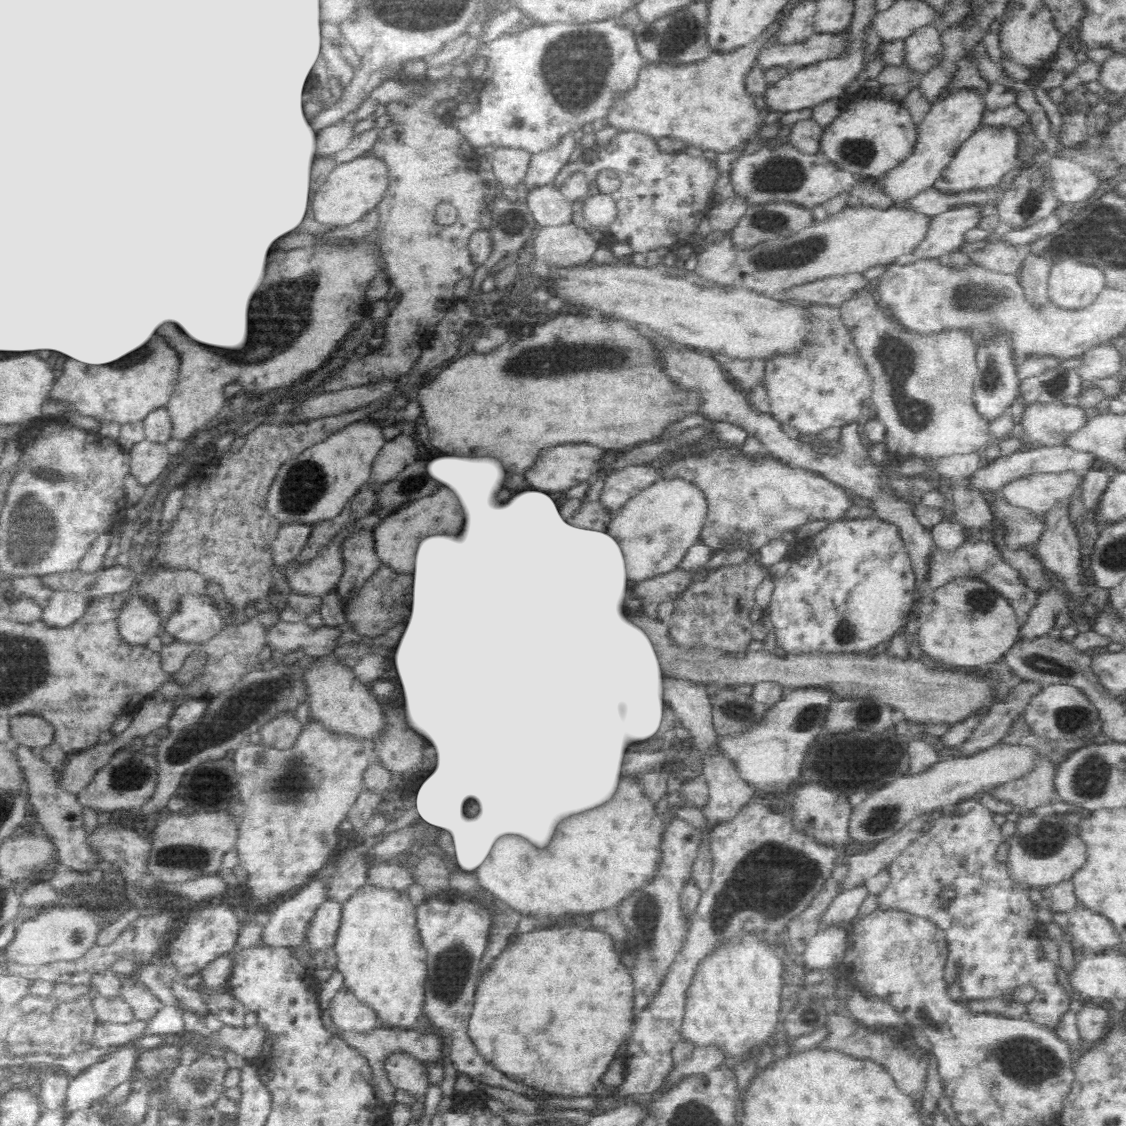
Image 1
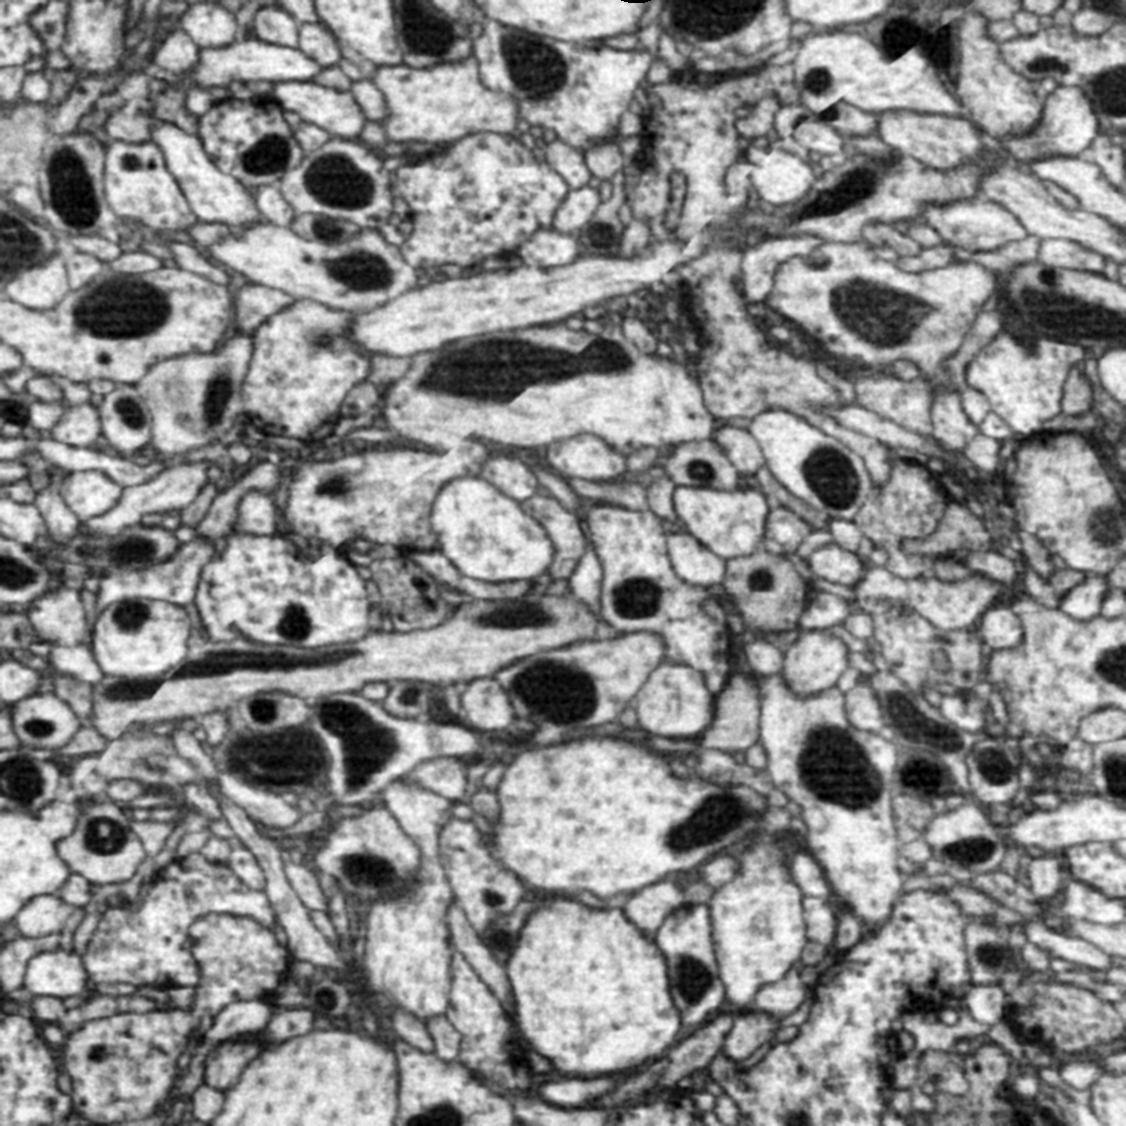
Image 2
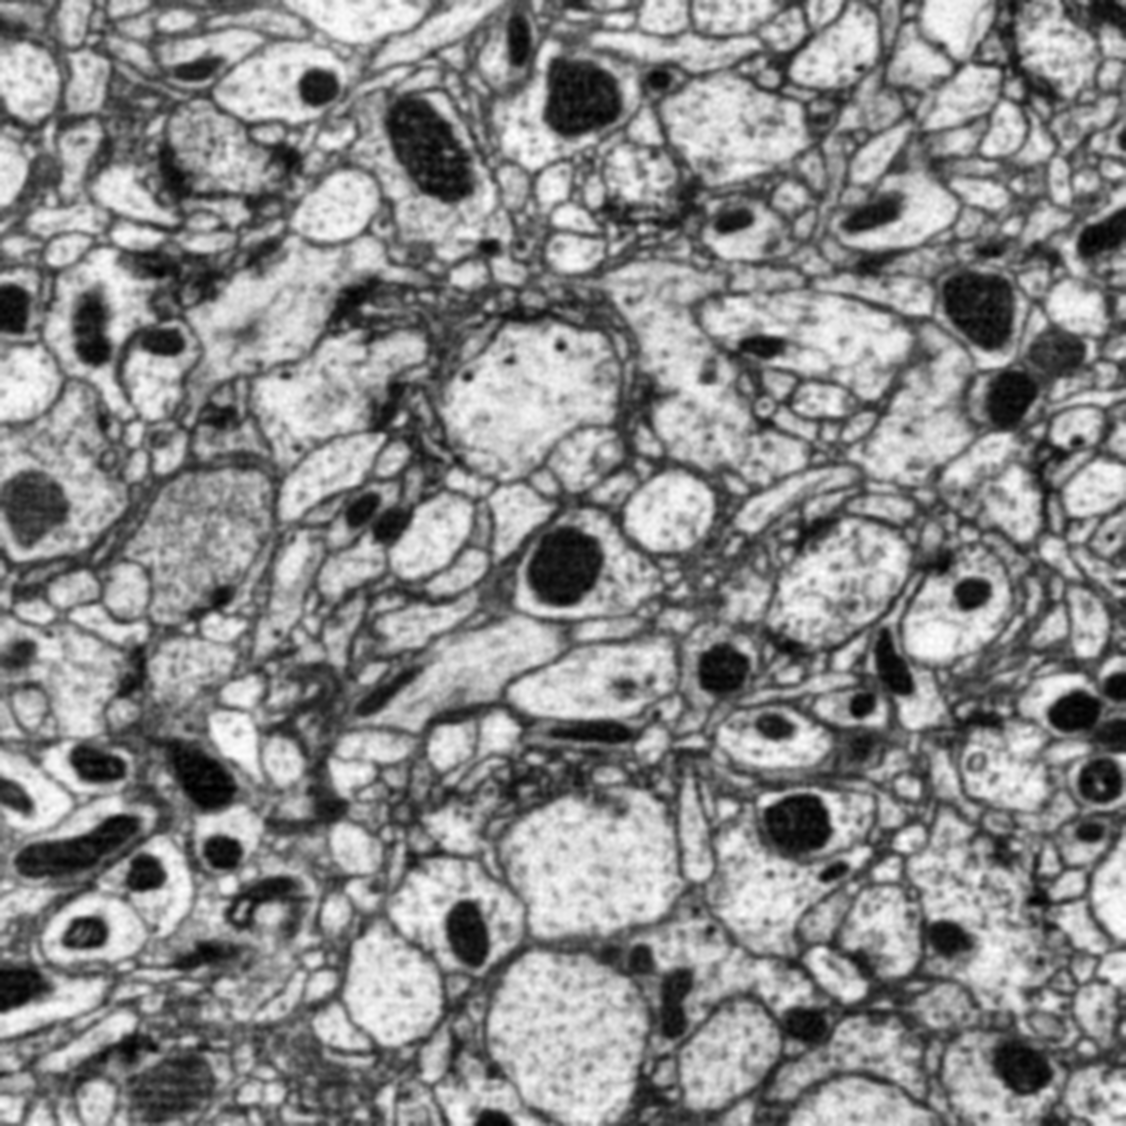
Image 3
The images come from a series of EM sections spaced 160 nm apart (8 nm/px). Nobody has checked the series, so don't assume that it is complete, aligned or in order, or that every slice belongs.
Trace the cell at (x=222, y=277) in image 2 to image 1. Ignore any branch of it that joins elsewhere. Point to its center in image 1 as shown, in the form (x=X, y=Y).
(x=944, y=233)

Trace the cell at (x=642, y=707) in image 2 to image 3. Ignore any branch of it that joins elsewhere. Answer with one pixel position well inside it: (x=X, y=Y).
(x=448, y=744)

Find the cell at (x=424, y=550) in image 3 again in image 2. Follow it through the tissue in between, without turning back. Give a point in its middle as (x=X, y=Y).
(x=732, y=524)

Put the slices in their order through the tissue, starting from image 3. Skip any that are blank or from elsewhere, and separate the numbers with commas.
3, 1, 2

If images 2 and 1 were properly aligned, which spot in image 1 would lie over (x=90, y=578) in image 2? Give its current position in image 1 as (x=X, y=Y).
(x=1024, y=569)

